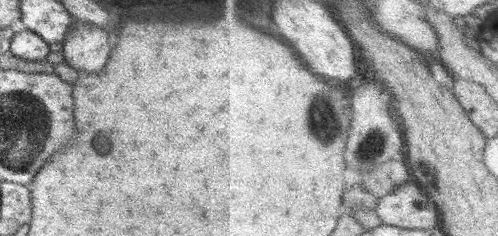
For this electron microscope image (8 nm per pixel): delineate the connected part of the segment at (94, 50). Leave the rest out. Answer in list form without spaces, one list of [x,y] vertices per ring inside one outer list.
[[[74,19],[62,41],[66,62],[78,71],[100,72],[111,53],[108,31],[85,20]]]

